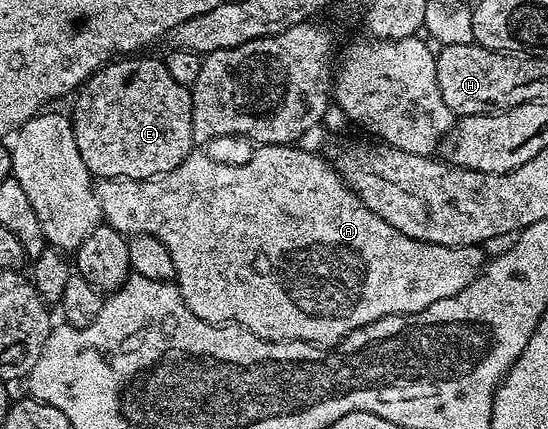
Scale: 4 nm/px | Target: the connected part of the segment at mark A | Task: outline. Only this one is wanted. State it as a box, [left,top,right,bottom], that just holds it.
[96,144,488,347]

